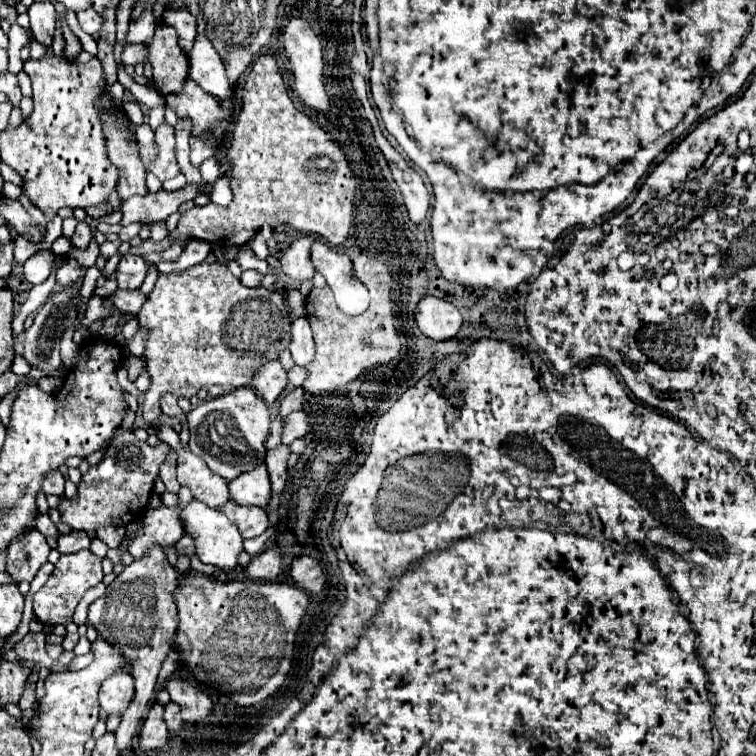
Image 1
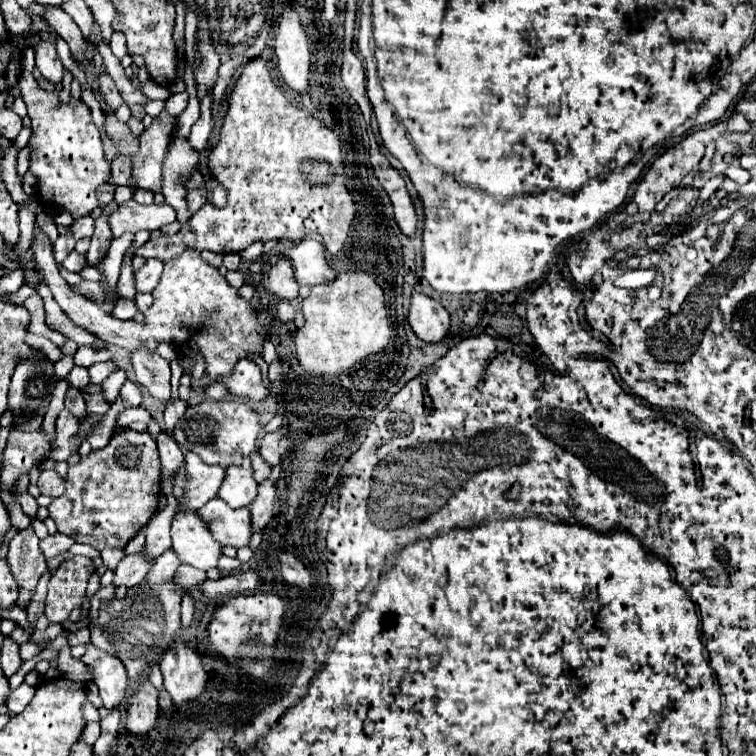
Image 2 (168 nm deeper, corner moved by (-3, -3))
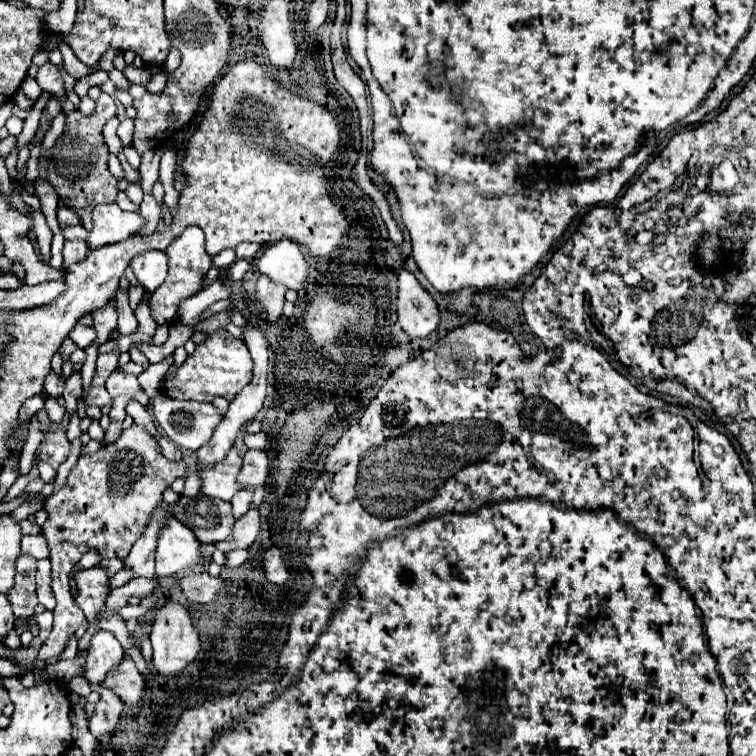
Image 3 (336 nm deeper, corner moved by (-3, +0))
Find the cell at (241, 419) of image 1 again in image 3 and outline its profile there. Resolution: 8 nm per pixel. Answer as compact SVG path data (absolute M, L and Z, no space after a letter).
M157 396L151 404L161 432L179 448L187 450L205 446L215 432L215 426L223 420L223 414L219 414L213 404L183 402L167 396Z

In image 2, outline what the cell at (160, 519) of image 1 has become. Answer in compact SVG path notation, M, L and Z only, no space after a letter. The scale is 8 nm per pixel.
M141 553L135 555L127 555L121 559L121 563L115 567L115 577L113 577L113 585L115 587L135 587L139 585L147 571L153 567L153 561L145 561Z

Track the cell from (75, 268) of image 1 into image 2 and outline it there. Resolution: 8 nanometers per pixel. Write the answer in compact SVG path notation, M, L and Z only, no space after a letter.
M71 251L71 253L67 255L67 259L63 261L63 267L65 267L67 271L71 271L71 273L79 273L85 265L87 265L87 263L85 263L85 257L83 257L81 253L77 253L77 251Z

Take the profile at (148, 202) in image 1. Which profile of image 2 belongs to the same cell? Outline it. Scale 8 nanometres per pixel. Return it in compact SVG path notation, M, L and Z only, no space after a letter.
M133 199L121 203L107 219L113 237L123 235L125 231L159 231L165 225L175 221L175 209L167 203L163 205L141 205Z

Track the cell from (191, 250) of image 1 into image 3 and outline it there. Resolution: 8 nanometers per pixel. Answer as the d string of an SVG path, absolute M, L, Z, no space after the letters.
M149 250L149 252L133 258L131 268L133 268L139 284L147 292L153 292L163 284L167 276L168 258L164 251Z

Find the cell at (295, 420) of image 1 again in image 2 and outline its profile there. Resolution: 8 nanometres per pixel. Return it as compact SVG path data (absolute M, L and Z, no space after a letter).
M279 427L275 433L263 435L261 437L261 445L259 445L259 455L265 459L265 463L269 467L277 467L279 465L279 451L277 451L277 441L281 437L285 437L289 433L287 427Z

